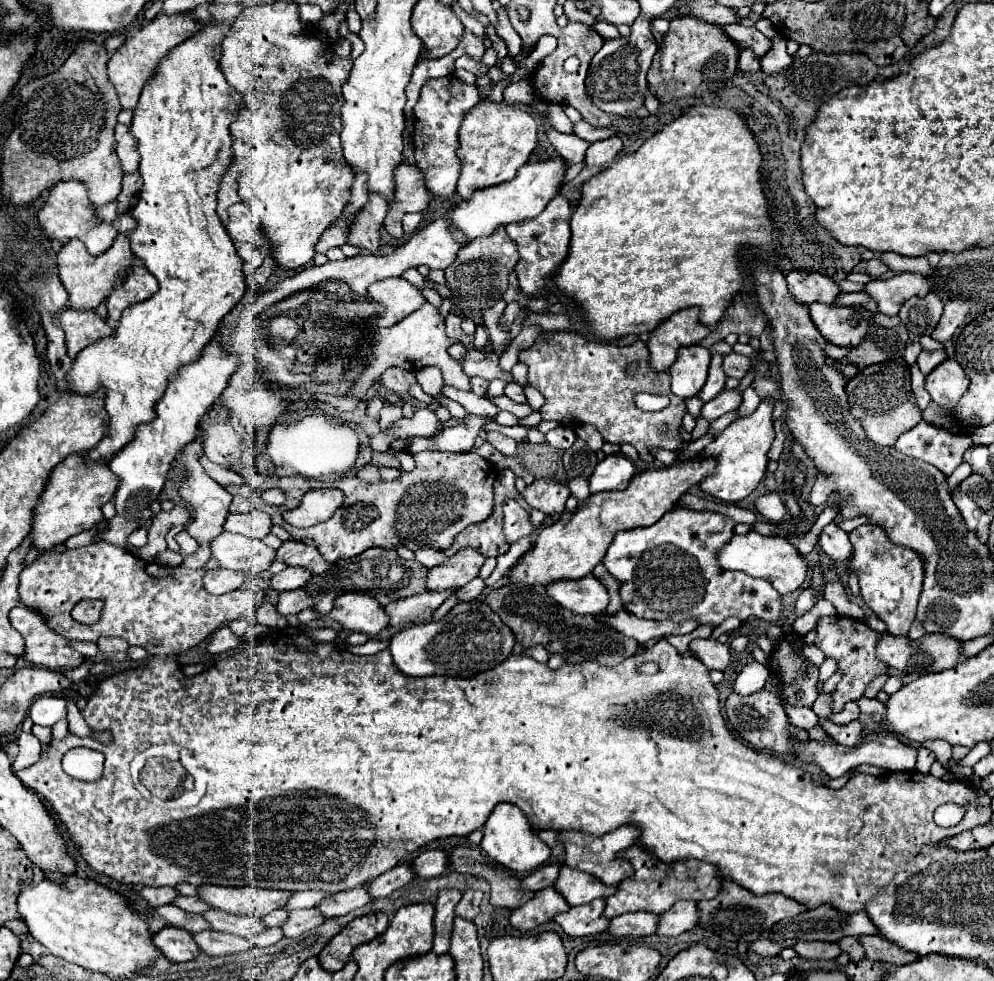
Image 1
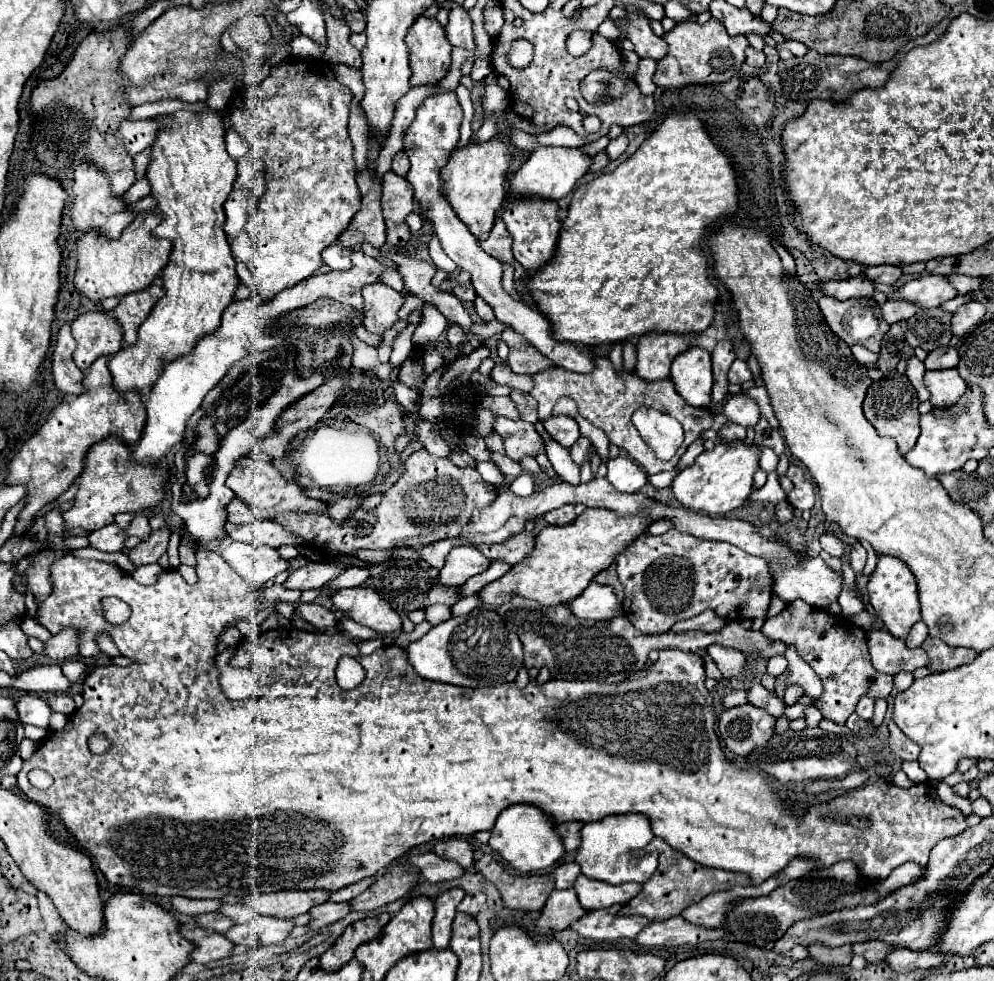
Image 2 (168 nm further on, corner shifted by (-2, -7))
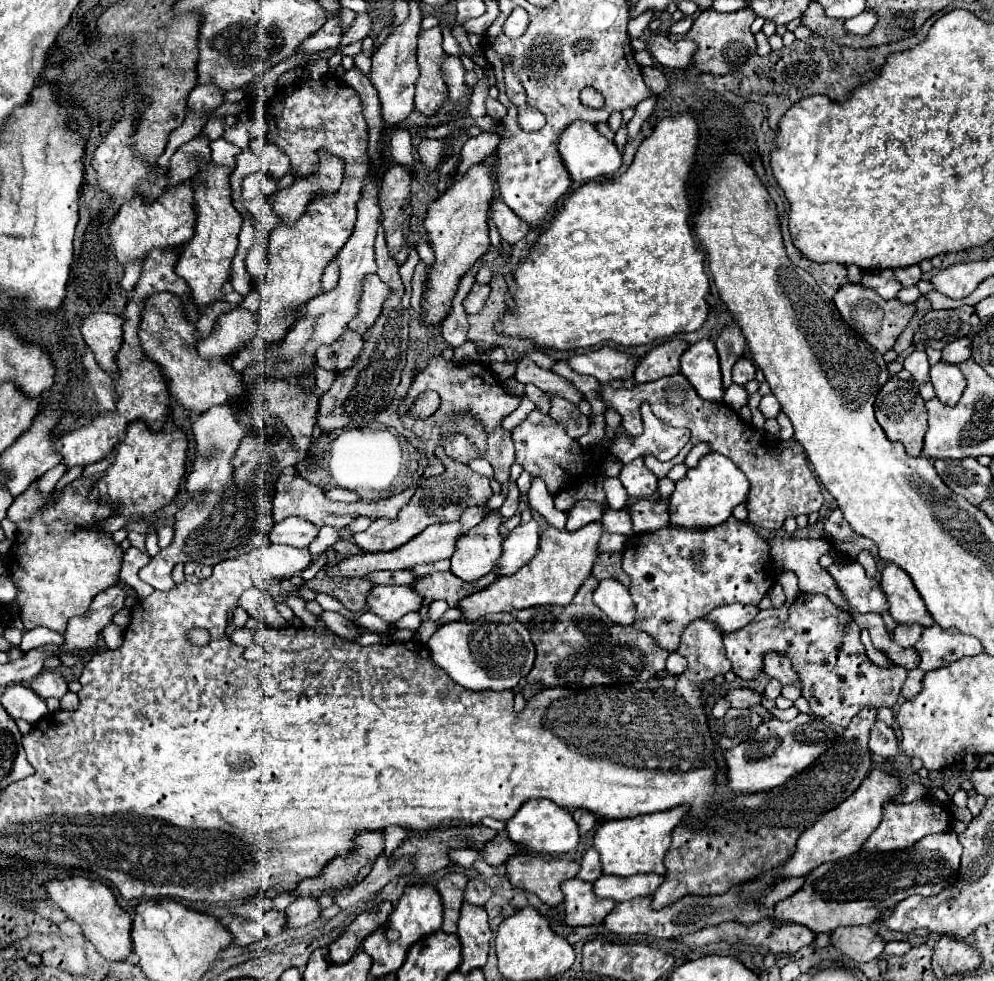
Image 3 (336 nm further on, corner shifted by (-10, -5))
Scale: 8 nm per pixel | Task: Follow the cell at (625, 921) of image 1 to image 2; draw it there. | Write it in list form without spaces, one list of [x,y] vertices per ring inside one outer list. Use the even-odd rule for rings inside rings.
[[[675,916],[671,920],[651,920],[647,928],[639,932],[635,942],[639,946],[657,946],[657,948],[669,948],[669,946],[693,946],[703,940],[717,940],[725,932],[721,928],[717,930],[705,930],[697,928],[695,924],[685,922],[681,916]]]

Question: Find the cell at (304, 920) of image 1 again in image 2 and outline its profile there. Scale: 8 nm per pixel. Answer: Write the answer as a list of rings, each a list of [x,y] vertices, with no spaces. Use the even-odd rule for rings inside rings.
[[[325,902],[325,904],[319,904],[315,908],[311,908],[311,922],[309,922],[309,930],[315,932],[323,926],[329,926],[333,922],[337,922],[339,918],[347,916],[349,914],[349,902],[341,902],[341,904],[331,904],[331,902]]]

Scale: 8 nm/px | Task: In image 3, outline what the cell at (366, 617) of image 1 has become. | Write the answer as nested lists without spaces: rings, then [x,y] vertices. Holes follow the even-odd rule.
[[[375,586],[367,598],[369,612],[381,616],[387,624],[395,624],[409,612],[417,612],[423,606],[423,598],[411,590],[411,586]]]

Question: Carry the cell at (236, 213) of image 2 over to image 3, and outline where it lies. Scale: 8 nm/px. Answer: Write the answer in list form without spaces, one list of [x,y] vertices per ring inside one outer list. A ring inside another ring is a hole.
[[[261,168],[259,172],[253,172],[241,180],[241,198],[253,200],[261,192],[275,192],[277,180],[267,172],[267,168]]]

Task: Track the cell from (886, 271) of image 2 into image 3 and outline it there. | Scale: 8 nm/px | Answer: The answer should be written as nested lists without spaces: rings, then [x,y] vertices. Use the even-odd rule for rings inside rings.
[[[907,266],[907,268],[897,268],[895,276],[903,286],[915,286],[921,280],[921,268],[919,266]]]

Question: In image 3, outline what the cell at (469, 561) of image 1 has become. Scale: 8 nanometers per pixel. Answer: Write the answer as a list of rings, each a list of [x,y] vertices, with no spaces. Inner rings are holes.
[[[489,510],[475,528],[457,538],[455,552],[451,556],[451,572],[457,578],[475,582],[499,564],[503,554],[503,534],[499,532],[501,524],[503,516],[497,510]]]

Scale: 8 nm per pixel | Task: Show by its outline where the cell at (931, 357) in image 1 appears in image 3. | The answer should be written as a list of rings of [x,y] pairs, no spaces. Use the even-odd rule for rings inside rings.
[[[959,338],[943,348],[943,362],[949,362],[949,364],[965,362],[969,356],[971,356],[971,340],[969,338]]]

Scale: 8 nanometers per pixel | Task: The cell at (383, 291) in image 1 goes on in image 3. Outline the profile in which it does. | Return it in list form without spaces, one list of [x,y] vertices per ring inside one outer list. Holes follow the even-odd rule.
[[[367,274],[367,278],[363,280],[363,294],[359,300],[359,310],[355,318],[347,324],[347,328],[359,334],[365,334],[365,330],[369,330],[373,322],[379,318],[381,306],[389,294],[391,290],[387,288],[387,284],[379,280],[377,274]]]

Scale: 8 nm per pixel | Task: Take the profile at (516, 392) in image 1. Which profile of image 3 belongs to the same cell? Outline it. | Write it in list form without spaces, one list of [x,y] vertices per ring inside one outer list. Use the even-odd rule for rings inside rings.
[[[527,384],[527,388],[525,388],[525,394],[529,396],[529,400],[543,412],[543,414],[547,414],[549,412],[549,406],[551,406],[551,396],[547,394],[547,392],[543,392],[543,390],[539,390],[537,386],[533,386],[533,384]]]

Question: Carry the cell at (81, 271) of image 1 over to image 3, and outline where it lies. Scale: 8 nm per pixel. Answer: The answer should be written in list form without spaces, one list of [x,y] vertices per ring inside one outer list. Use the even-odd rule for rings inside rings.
[[[193,178],[177,184],[173,188],[169,188],[167,192],[163,192],[155,202],[147,204],[143,202],[143,198],[135,196],[131,200],[127,200],[117,218],[111,224],[111,242],[113,242],[113,250],[117,254],[117,258],[121,262],[133,262],[133,260],[145,260],[147,252],[153,248],[173,248],[173,246],[183,246],[187,244],[193,234],[195,234],[195,208],[193,208]]]

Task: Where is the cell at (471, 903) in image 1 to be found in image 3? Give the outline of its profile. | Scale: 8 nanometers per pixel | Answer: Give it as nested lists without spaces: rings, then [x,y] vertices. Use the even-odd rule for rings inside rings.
[[[471,878],[465,886],[463,898],[475,906],[483,906],[491,898],[491,894],[493,894],[491,888],[481,878]]]

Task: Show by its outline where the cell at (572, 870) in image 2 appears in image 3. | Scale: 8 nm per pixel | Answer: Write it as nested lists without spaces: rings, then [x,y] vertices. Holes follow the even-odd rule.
[[[589,848],[581,860],[581,870],[577,876],[585,882],[595,882],[601,874],[603,874],[603,870],[601,870],[601,862],[599,862],[599,852],[595,848]]]

